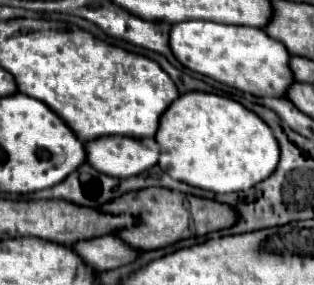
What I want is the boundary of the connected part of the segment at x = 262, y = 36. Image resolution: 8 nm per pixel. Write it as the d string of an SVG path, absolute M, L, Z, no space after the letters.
M182 21L170 29L170 49L184 67L258 97L284 97L288 85L294 81L288 67L290 53L280 45L280 41L272 41L272 37L258 27L224 25L214 21Z

